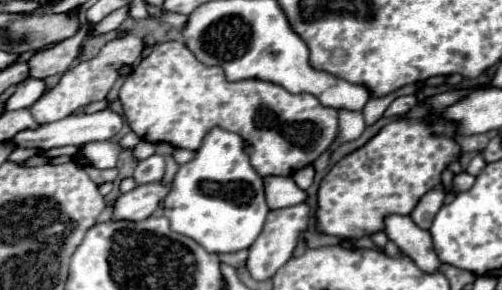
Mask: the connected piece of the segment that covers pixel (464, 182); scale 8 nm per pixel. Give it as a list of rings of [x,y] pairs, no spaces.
[[[458,173],[458,175],[454,175],[454,179],[452,179],[452,191],[454,191],[454,193],[462,193],[462,191],[470,189],[472,185],[474,185],[474,177],[468,175],[468,173]]]

